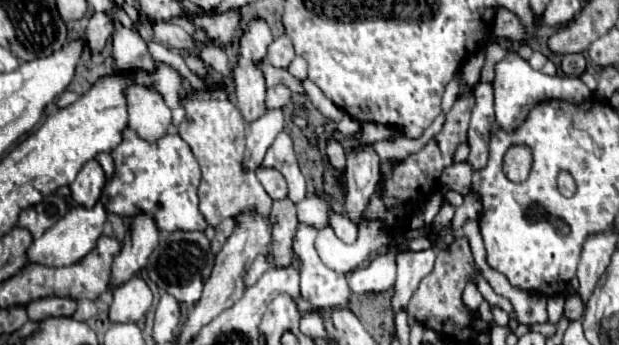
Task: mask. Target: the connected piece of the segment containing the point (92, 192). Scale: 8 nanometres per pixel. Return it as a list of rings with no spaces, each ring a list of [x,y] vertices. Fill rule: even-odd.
[[[89,160],[81,172],[77,174],[77,178],[73,180],[73,184],[69,184],[71,188],[71,196],[77,204],[85,206],[85,208],[93,208],[101,196],[101,190],[105,186],[105,174],[103,168],[99,166],[97,160]]]

